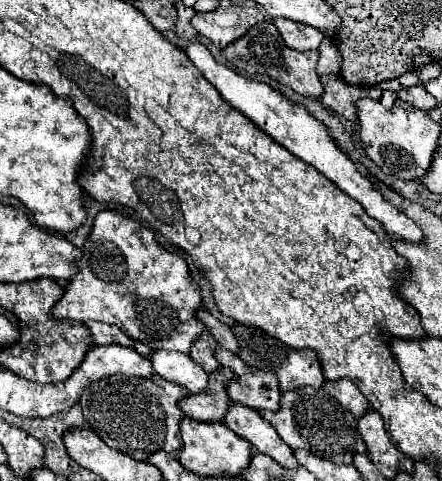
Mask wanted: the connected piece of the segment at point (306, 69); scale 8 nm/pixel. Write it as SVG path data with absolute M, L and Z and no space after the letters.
M268 19L262 25L254 25L242 35L238 41L230 43L224 49L224 57L238 69L250 73L250 75L268 75L276 79L282 85L288 85L300 95L306 97L320 97L324 93L324 87L316 75L316 63L318 63L318 51L292 51L284 45L276 25Z

